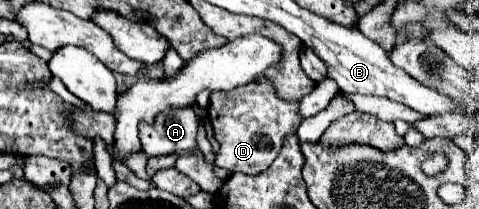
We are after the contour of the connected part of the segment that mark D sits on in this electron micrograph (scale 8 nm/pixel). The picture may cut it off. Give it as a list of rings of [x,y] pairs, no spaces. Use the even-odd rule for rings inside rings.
[[[261,79],[229,93],[213,93],[209,103],[209,121],[213,125],[215,139],[221,143],[215,163],[231,173],[259,175],[273,163],[283,141],[297,133],[303,117],[299,115],[299,101],[281,99],[273,83],[269,79]]]

